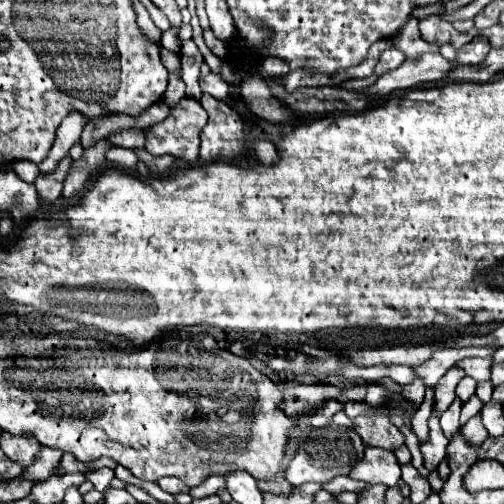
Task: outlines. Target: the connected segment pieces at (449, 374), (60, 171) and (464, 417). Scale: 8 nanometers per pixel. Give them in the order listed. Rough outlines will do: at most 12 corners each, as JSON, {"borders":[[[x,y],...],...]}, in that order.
{"borders":[[[448,369],[436,383],[434,411],[448,409],[454,389],[464,377],[462,369]],[[64,158],[34,185],[44,201],[56,201],[62,193],[64,173],[73,159]],[[473,395],[463,403],[460,424],[477,415],[483,406]]]}

